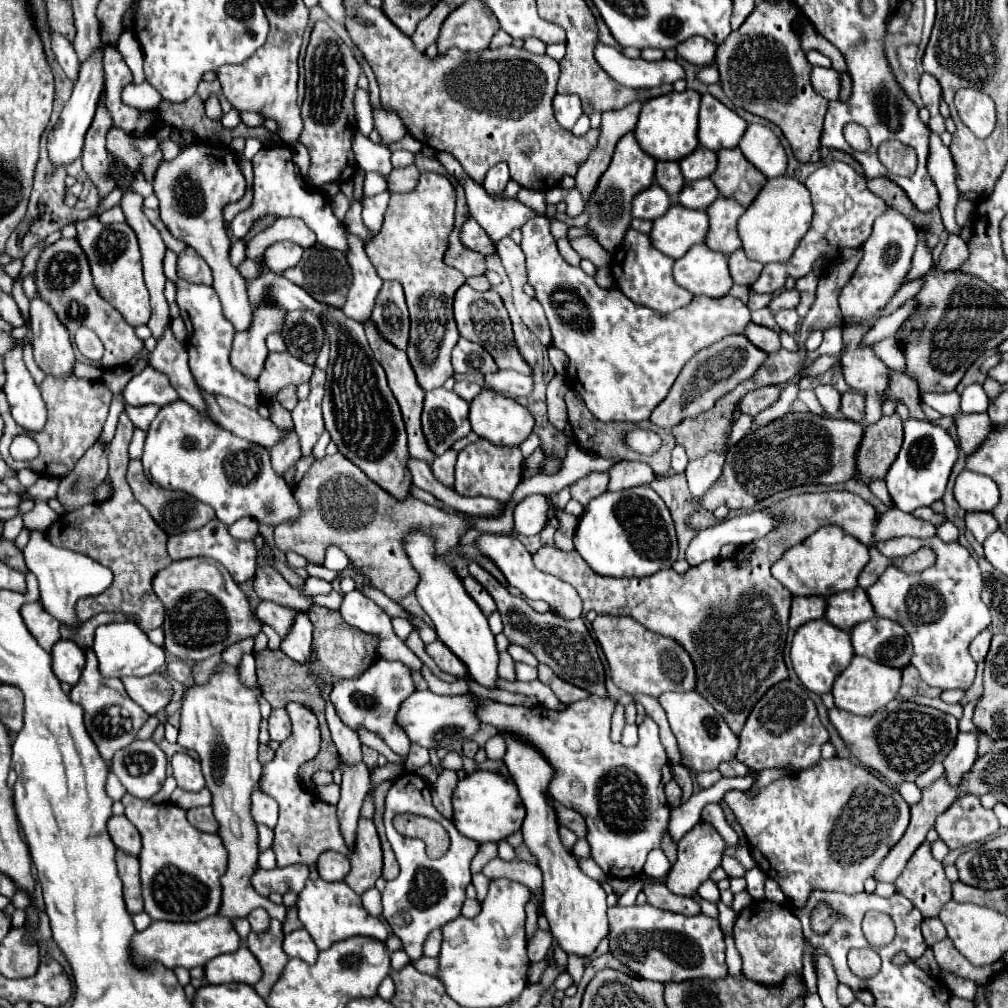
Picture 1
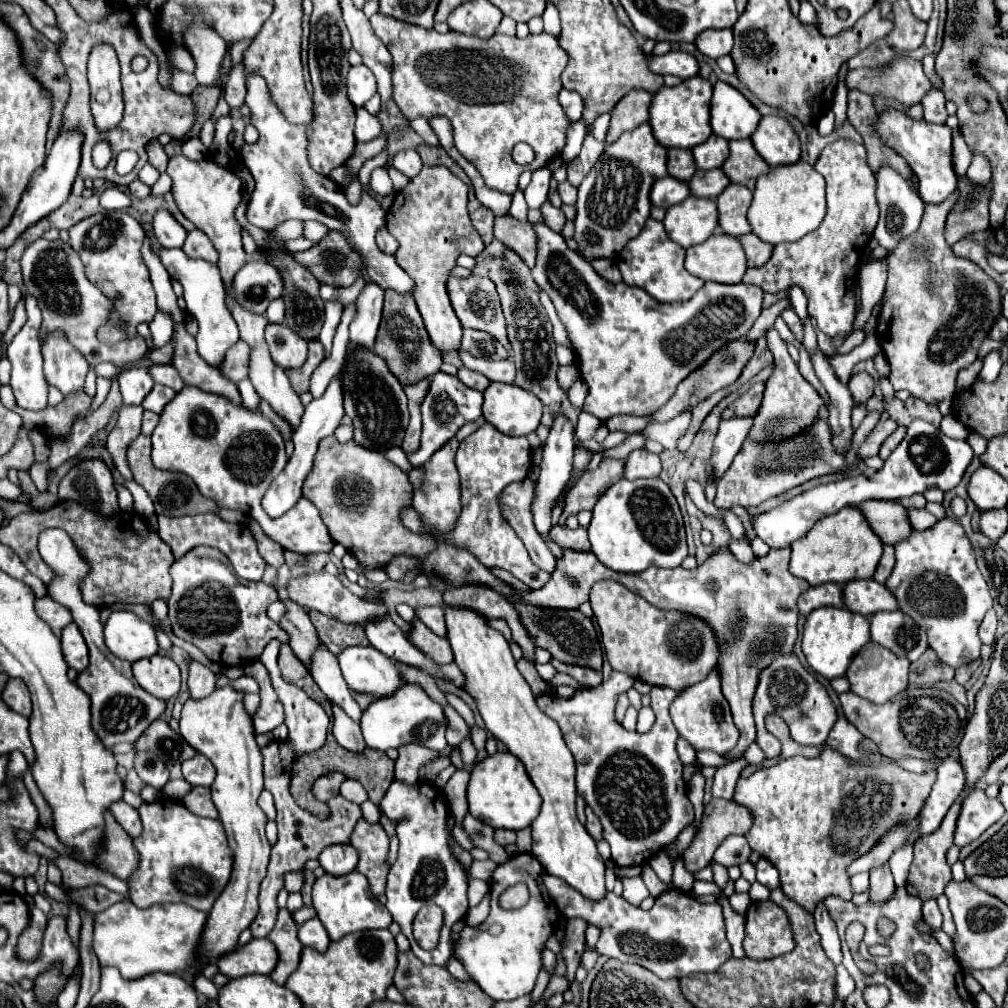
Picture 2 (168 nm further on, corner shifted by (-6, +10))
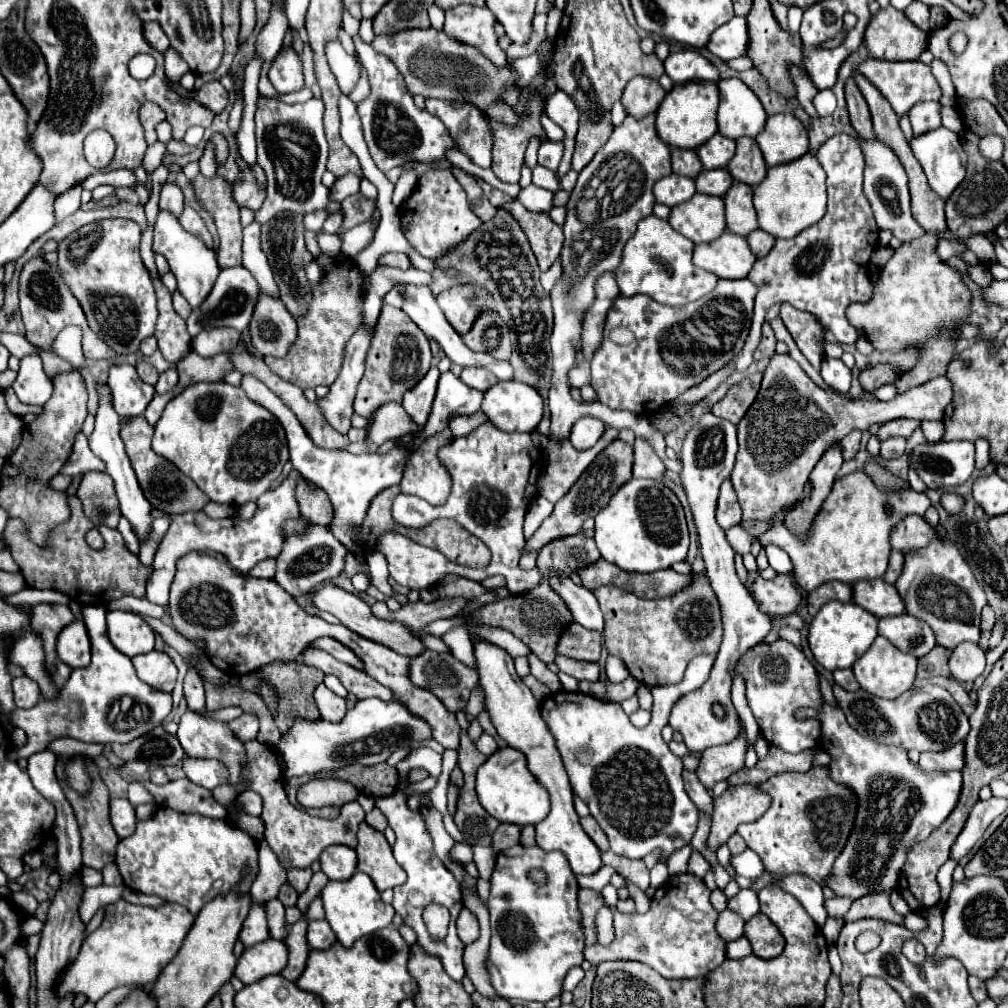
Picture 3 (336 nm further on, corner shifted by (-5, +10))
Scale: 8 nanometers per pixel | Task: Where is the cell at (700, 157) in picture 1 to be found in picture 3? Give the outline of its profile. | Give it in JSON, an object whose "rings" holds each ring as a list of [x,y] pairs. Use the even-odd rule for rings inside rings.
{"rings":[[[715,134],[711,140],[701,144],[695,152],[697,152],[701,164],[707,170],[711,170],[711,168],[727,168],[729,160],[735,154],[735,142],[721,136],[721,134]]]}

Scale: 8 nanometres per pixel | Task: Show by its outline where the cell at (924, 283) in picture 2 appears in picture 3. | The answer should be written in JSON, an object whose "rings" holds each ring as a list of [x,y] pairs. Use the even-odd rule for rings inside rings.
{"rings":[[[855,72],[857,86],[861,94],[865,96],[871,116],[873,116],[873,128],[879,140],[887,142],[891,150],[895,150],[897,158],[905,166],[905,172],[909,176],[909,192],[911,192],[911,210],[919,226],[925,230],[925,236],[903,242],[895,254],[889,258],[889,262],[879,270],[881,278],[875,286],[875,294],[869,302],[863,304],[851,304],[847,308],[847,318],[855,328],[865,330],[865,338],[875,346],[875,350],[891,350],[899,352],[905,346],[919,348],[919,358],[915,366],[911,366],[907,372],[901,374],[899,380],[895,380],[895,386],[899,392],[905,392],[909,388],[921,386],[923,382],[929,382],[931,378],[945,376],[947,366],[951,364],[951,358],[955,358],[955,342],[957,332],[961,324],[967,320],[971,312],[971,290],[967,288],[963,276],[951,268],[945,260],[941,260],[935,252],[939,238],[939,232],[945,232],[945,200],[939,198],[927,184],[927,178],[921,170],[921,164],[913,156],[901,128],[899,128],[899,116],[893,112],[891,104],[881,96],[881,92],[867,82],[861,74]]]}

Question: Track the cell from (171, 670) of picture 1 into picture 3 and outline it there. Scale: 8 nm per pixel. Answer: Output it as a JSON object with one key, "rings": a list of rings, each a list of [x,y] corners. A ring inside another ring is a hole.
{"rings":[[[189,668],[185,682],[183,682],[183,692],[185,692],[187,706],[191,710],[197,710],[197,712],[205,710],[205,688],[203,686],[205,686],[203,678],[199,678],[199,674],[195,674],[195,670]]]}

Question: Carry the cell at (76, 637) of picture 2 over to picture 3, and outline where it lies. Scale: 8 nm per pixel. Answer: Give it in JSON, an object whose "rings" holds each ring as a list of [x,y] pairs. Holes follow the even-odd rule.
{"rings":[[[81,620],[65,626],[57,638],[57,656],[71,668],[85,668],[91,662],[91,644]]]}

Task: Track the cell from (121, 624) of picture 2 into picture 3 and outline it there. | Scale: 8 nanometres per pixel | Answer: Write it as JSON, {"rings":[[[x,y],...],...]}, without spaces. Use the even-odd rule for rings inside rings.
{"rings":[[[107,612],[107,634],[111,644],[129,658],[151,652],[155,644],[155,632],[133,612]]]}

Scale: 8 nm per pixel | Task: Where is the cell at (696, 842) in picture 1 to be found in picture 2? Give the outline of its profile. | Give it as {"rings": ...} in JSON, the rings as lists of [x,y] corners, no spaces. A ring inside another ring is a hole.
{"rings":[[[714,798],[710,804],[704,806],[702,828],[698,836],[692,840],[688,850],[682,854],[684,864],[690,872],[698,872],[712,862],[716,848],[730,836],[730,834],[746,834],[752,826],[752,812],[750,808],[724,798]]]}

